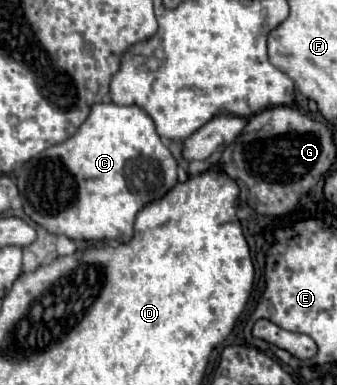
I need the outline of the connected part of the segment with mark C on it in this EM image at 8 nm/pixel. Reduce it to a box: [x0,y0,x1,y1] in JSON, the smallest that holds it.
[16,102,176,242]

